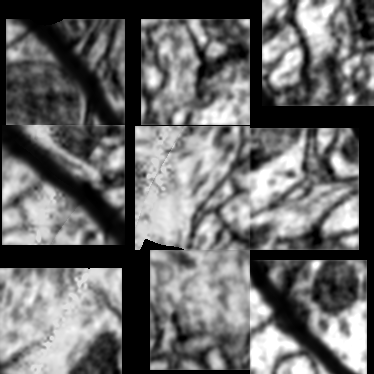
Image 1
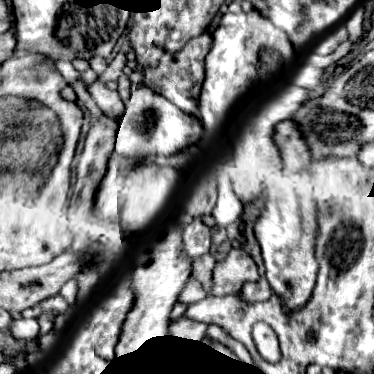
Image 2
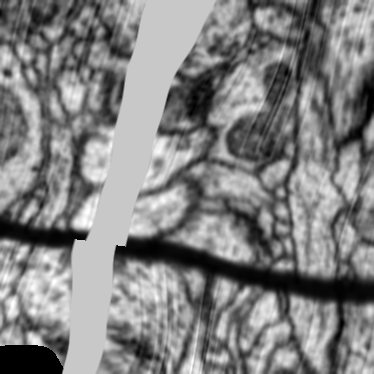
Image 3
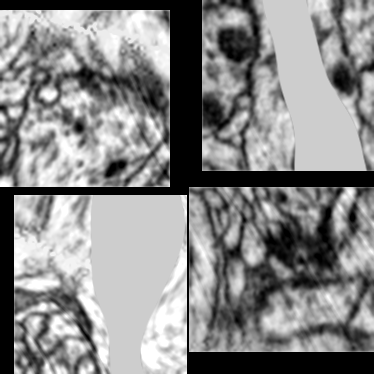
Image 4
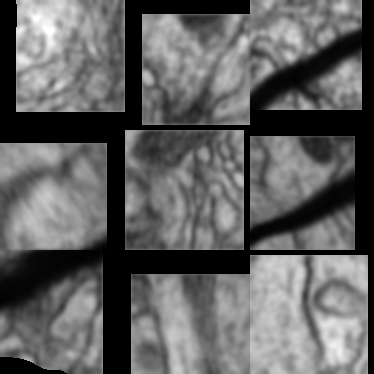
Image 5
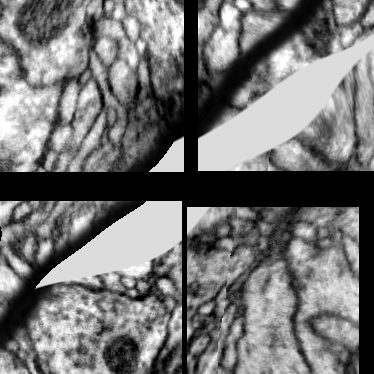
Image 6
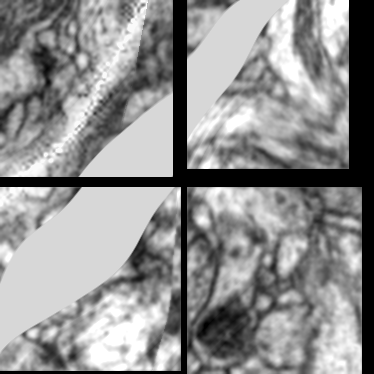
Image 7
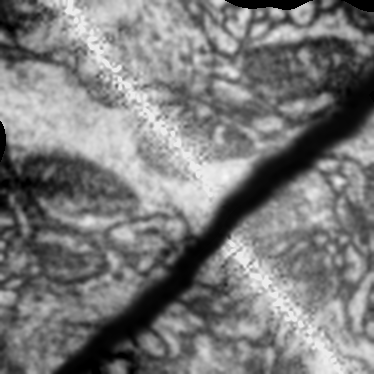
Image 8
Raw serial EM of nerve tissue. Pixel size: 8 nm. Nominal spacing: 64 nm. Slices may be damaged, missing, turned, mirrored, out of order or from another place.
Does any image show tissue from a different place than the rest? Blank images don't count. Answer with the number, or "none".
8

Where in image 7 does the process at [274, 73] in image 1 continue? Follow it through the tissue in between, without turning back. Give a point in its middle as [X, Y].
[292, 250]

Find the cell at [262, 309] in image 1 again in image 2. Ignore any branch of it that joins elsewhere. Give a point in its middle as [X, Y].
[240, 266]

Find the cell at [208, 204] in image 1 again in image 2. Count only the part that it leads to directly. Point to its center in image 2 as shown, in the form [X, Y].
[194, 293]

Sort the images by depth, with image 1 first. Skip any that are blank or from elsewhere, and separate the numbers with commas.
1, 2, 3, 4, 5, 6, 7

